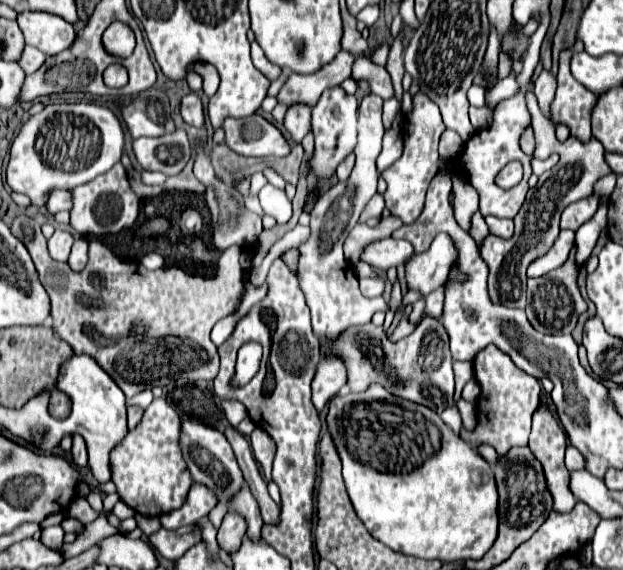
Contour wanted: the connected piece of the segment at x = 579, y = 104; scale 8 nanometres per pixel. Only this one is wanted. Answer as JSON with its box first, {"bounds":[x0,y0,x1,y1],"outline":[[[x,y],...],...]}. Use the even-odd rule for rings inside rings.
{"bounds":[551,40,597,142],"outline":[[[577,40],[571,50],[561,52],[559,74],[557,74],[557,94],[551,104],[551,114],[555,122],[563,122],[571,128],[571,134],[587,142],[591,138],[591,108],[595,106],[597,96],[591,90],[585,90],[569,70],[569,60],[573,52],[581,52],[583,44]]]}

